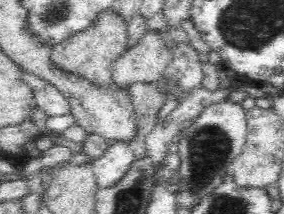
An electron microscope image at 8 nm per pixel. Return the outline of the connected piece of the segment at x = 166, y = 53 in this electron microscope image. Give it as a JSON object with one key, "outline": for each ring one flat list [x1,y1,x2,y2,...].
{"outline":[[148,32,136,46,127,49,126,54,114,62,113,84,120,90,127,90,138,82,155,83,170,59,171,52,163,39]]}

